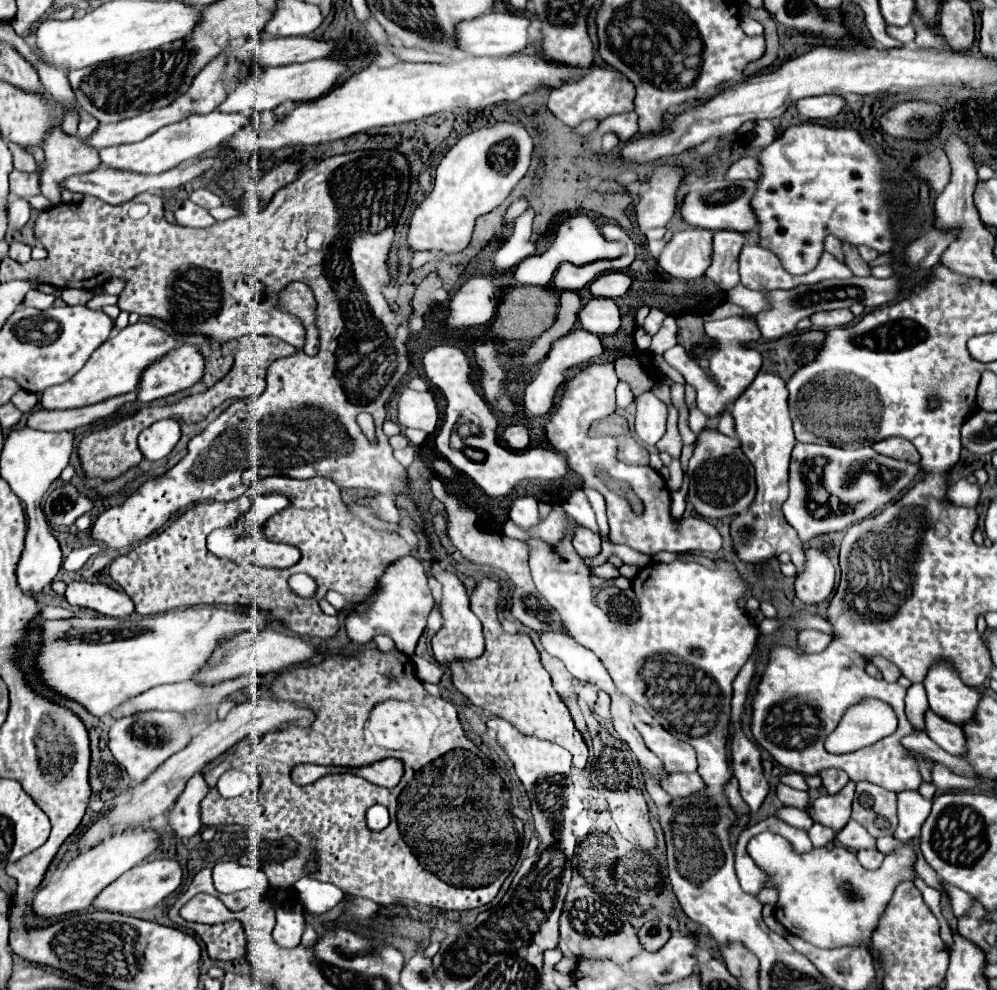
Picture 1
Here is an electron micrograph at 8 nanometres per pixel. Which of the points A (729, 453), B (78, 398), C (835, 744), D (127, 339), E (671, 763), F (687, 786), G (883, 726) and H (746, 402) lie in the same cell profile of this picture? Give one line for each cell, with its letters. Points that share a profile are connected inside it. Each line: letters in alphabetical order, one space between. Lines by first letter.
A
B D
C G
E
F
H

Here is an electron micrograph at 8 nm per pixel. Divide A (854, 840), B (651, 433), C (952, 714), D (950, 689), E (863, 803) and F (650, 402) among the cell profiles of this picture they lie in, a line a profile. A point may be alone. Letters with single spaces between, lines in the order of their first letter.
A
B F
C D
E

